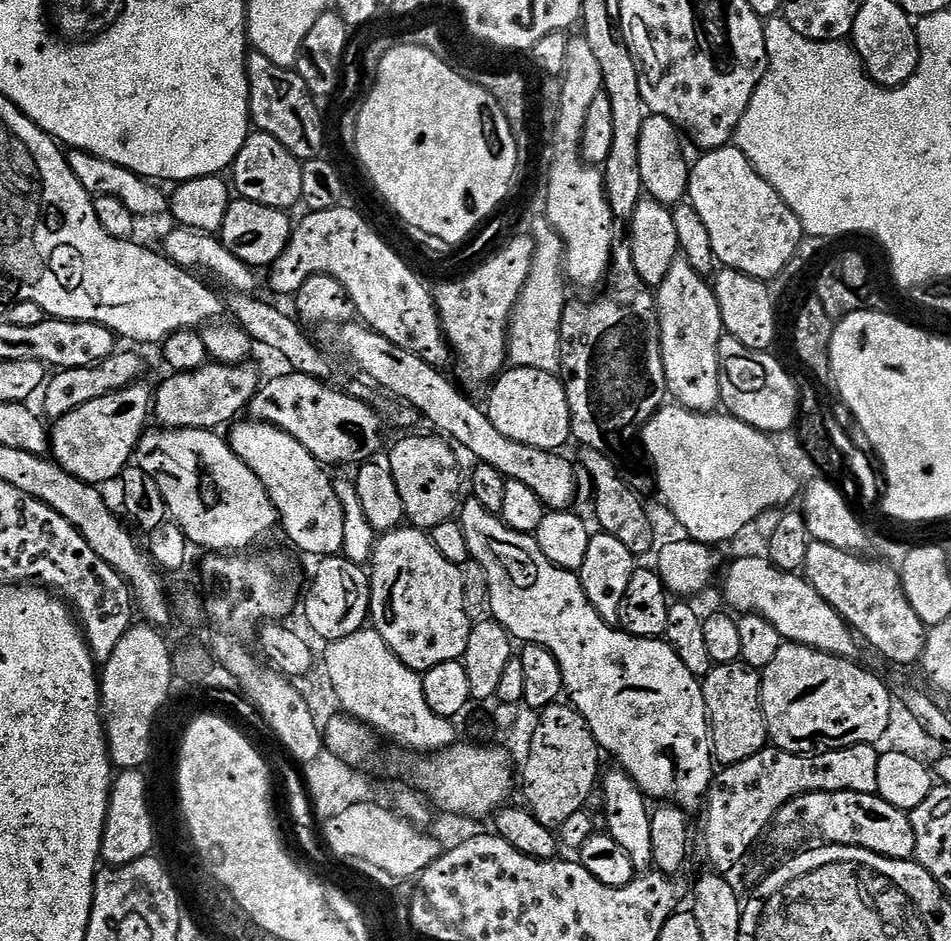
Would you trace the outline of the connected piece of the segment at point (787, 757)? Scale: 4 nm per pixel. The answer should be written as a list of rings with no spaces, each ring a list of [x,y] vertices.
[[[859,744],[837,752],[817,752],[815,755],[800,756],[796,752],[783,752],[775,746],[765,746],[758,754],[737,764],[721,767],[715,773],[712,786],[708,789],[704,812],[704,848],[713,869],[728,874],[748,856],[748,851],[760,840],[764,831],[773,827],[777,814],[794,798],[807,792],[870,792],[878,786],[878,762],[880,752],[873,745]]]

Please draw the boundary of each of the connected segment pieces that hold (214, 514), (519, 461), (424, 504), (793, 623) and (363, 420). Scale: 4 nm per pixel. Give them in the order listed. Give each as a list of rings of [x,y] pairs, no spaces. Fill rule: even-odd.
[[[170,428],[167,430],[145,431],[140,437],[140,445],[136,448],[135,463],[154,482],[158,482],[158,490],[162,490],[162,498],[168,507],[168,515],[183,532],[189,541],[200,548],[208,548],[212,554],[240,554],[251,544],[256,544],[272,527],[277,527],[276,507],[272,504],[270,494],[266,494],[266,486],[234,454],[232,445],[219,431],[207,428]]]
[[[363,322],[341,324],[335,329],[336,344],[344,356],[349,356],[362,371],[363,375],[377,389],[391,394],[395,399],[405,403],[424,416],[433,424],[437,433],[443,434],[449,441],[461,444],[466,451],[481,464],[494,466],[505,478],[522,482],[522,486],[530,486],[534,494],[543,502],[548,510],[568,510],[576,500],[576,491],[580,488],[580,480],[576,477],[578,468],[559,451],[547,452],[534,446],[522,446],[522,442],[514,442],[506,438],[499,430],[494,430],[494,422],[490,422],[487,411],[483,407],[476,408],[472,400],[467,400],[435,364],[427,364],[418,354],[410,350],[402,350],[402,346],[394,346],[382,334],[372,331]]]
[[[408,434],[405,440],[400,440],[396,445],[392,448],[392,453],[389,454],[388,460],[386,459],[386,466],[389,470],[392,471],[392,477],[394,478],[394,482],[398,485],[398,494],[402,497],[402,506],[404,507],[404,518],[405,521],[411,527],[414,528],[423,528],[425,530],[431,530],[433,528],[437,528],[438,526],[442,526],[442,522],[446,522],[447,520],[456,520],[458,513],[462,507],[462,495],[460,496],[460,491],[465,491],[466,488],[466,480],[460,477],[460,464],[456,461],[456,456],[452,453],[453,445],[449,443],[447,439],[441,438],[439,435],[431,434],[432,436],[412,436],[416,434]]]
[[[743,555],[737,559],[724,576],[724,596],[728,599],[729,609],[737,608],[732,610],[766,618],[778,630],[781,641],[801,644],[844,660],[855,657],[858,636],[852,625],[842,619],[838,610],[828,605],[826,598],[822,598],[822,594],[818,594],[803,575],[783,572],[775,568],[769,559]]]
[[[289,371],[287,375],[276,376],[269,384],[268,381],[261,383],[254,398],[248,403],[247,411],[251,419],[261,420],[264,424],[273,424],[274,427],[290,434],[298,442],[302,442],[302,446],[306,446],[306,450],[310,450],[310,454],[325,466],[331,466],[331,464],[359,466],[375,457],[372,455],[380,448],[379,432],[382,416],[373,405],[351,398],[340,400],[339,394],[334,389],[328,388],[332,386],[301,372]]]

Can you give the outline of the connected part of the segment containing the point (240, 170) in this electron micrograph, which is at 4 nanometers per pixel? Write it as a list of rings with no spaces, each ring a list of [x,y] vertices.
[[[256,130],[248,135],[230,169],[230,180],[235,195],[241,200],[285,210],[292,210],[295,204],[299,205],[302,201],[302,163],[269,133]]]

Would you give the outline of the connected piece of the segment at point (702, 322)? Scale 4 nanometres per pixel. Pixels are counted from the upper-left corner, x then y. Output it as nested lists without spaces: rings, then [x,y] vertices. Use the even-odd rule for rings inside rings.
[[[680,258],[670,266],[666,282],[655,289],[660,315],[660,349],[666,370],[667,395],[691,412],[716,412],[720,404],[720,359],[718,346],[726,333],[713,285]]]

